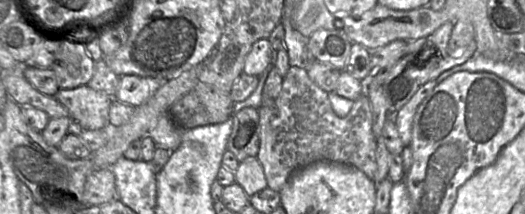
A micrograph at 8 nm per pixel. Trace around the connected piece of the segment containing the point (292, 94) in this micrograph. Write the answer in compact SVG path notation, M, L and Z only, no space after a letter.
M292 66L283 78L281 92L274 107L261 106L258 109L260 119L260 148L257 159L263 167L267 188L281 191L291 175L317 161L329 161L355 167L374 180L377 171L376 138L373 134L373 113L368 97L363 94L345 117L339 117L332 109L328 93L320 89L309 78L304 67Z

